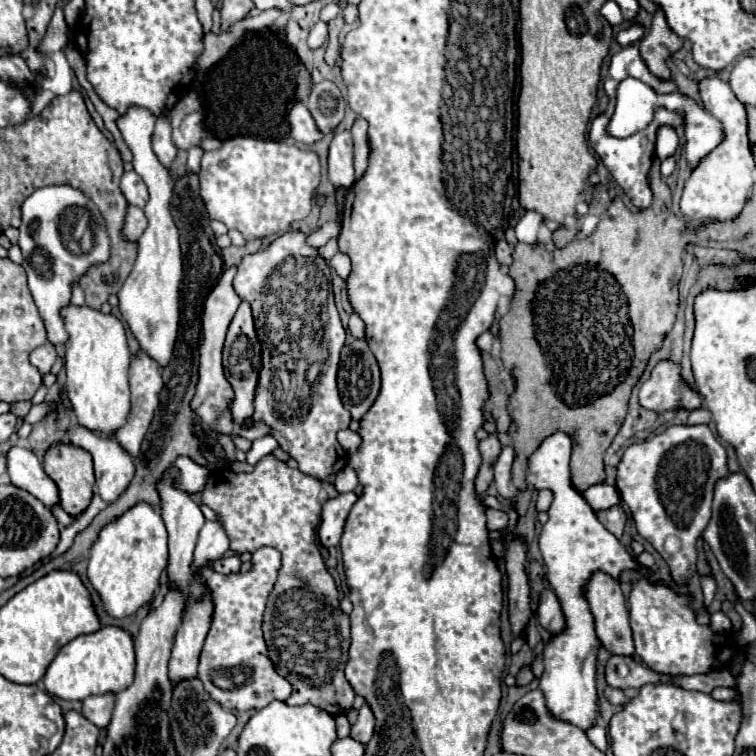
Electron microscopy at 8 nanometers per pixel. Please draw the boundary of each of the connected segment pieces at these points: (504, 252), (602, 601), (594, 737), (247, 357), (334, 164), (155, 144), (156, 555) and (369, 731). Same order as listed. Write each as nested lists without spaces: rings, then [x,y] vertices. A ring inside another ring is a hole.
[[[504,239],[496,243],[496,259],[502,263],[502,265],[510,265],[513,262],[512,253],[514,247],[506,242]]]
[[[604,573],[592,575],[586,597],[596,619],[596,633],[602,645],[616,655],[634,655],[634,641],[628,623],[628,609],[616,579]]]
[[[592,725],[590,729],[586,729],[586,735],[588,735],[588,739],[590,739],[600,751],[606,749],[606,731],[604,731],[604,727]]]
[[[242,301],[240,309],[236,311],[236,315],[234,315],[232,323],[230,323],[226,343],[224,343],[224,375],[226,375],[228,383],[234,389],[234,401],[230,405],[230,411],[232,411],[232,421],[236,425],[242,425],[246,419],[250,419],[254,415],[254,397],[256,397],[260,371],[262,371],[260,339],[258,339],[258,333],[254,329],[252,309],[250,309],[250,305],[246,301]]]
[[[340,131],[334,135],[328,149],[328,177],[336,187],[350,187],[354,183],[352,169],[352,135]]]
[[[160,115],[152,133],[152,149],[158,157],[158,161],[170,169],[174,159],[176,159],[176,145],[172,143],[172,127],[170,127],[170,119],[168,115]]]
[[[136,503],[100,531],[96,543],[92,545],[88,579],[92,587],[100,593],[106,611],[112,617],[122,619],[152,601],[154,589],[158,587],[160,575],[166,567],[166,559],[168,533],[160,511],[148,503]]]
[[[364,703],[364,705],[360,707],[358,721],[352,725],[352,733],[350,733],[350,735],[352,735],[356,741],[360,741],[360,743],[368,743],[368,741],[372,739],[372,735],[374,735],[374,723],[376,723],[374,713],[372,713],[370,705]]]

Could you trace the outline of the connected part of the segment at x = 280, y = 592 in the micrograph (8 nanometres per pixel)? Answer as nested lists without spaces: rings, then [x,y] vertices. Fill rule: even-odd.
[[[274,455],[258,461],[250,473],[234,473],[228,467],[218,467],[210,473],[202,491],[202,503],[220,513],[232,551],[254,553],[268,545],[282,553],[282,567],[268,597],[262,625],[268,655],[276,671],[294,685],[292,695],[286,699],[288,705],[312,703],[330,715],[348,713],[356,695],[344,677],[350,647],[350,619],[340,609],[334,577],[328,573],[318,547],[322,505],[336,495],[338,491],[332,483],[290,469]],[[322,667],[328,673],[322,677],[324,683],[316,685],[314,679]]]

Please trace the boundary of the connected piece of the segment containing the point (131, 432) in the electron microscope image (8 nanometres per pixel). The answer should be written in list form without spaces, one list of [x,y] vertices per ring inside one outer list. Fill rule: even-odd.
[[[142,351],[130,365],[130,393],[132,393],[132,411],[128,421],[120,431],[116,431],[114,439],[130,453],[136,455],[140,451],[140,443],[152,423],[152,413],[160,403],[162,391],[162,373],[156,367],[156,361],[148,359]]]

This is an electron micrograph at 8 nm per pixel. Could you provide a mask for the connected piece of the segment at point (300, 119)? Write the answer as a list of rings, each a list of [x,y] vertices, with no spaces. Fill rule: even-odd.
[[[302,103],[292,105],[292,109],[288,111],[288,123],[290,123],[290,137],[302,145],[310,147],[324,137],[322,131],[318,129],[314,117]]]

